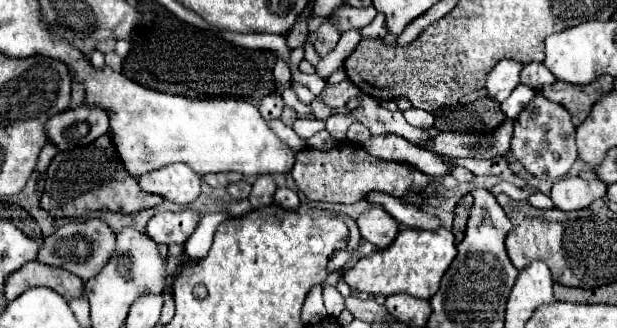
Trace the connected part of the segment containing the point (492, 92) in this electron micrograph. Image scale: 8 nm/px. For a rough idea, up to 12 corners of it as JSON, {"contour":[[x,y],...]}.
{"contour":[[501,60],[487,74],[487,96],[503,102],[519,84],[515,60]]}

